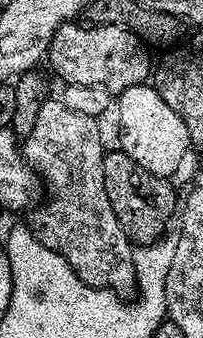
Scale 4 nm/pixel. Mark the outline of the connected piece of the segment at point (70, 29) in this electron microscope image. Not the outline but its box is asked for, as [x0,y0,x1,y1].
[46,22,154,94]

